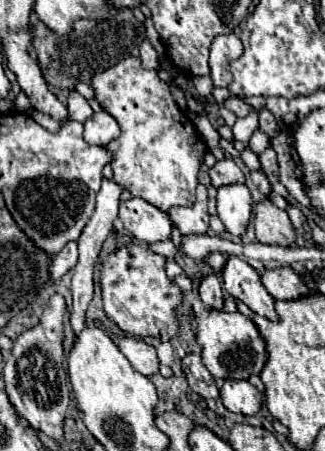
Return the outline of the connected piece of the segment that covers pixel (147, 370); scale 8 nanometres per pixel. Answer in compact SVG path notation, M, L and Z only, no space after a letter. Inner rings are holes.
M124 336L118 340L118 348L130 360L134 370L138 370L140 374L144 374L144 376L158 374L158 356L156 356L154 346L146 344L140 338Z

